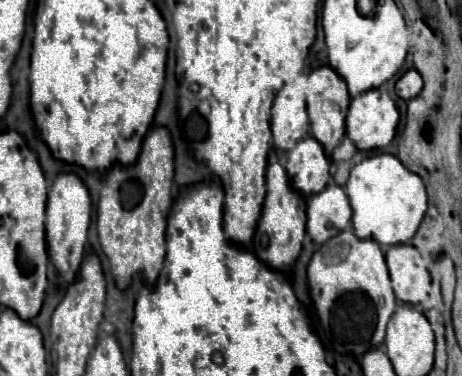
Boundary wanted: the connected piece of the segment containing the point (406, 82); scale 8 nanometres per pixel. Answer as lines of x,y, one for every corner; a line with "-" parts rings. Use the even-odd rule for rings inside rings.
410,70
410,72
406,72
406,74
398,80
396,88
398,88
398,96
400,96
400,98
412,100
412,98
416,98
416,96
420,94
420,90
422,90
422,78
420,78
418,72

